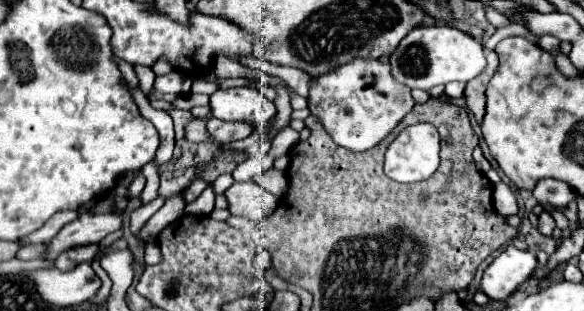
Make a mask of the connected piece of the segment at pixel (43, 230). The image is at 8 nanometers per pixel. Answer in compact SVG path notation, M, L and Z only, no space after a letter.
M60 211L60 213L52 215L40 229L36 229L36 233L30 233L28 237L22 237L22 239L20 239L20 245L26 247L26 245L36 245L36 243L48 241L48 239L52 239L66 223L74 221L76 217L80 217L78 211Z

